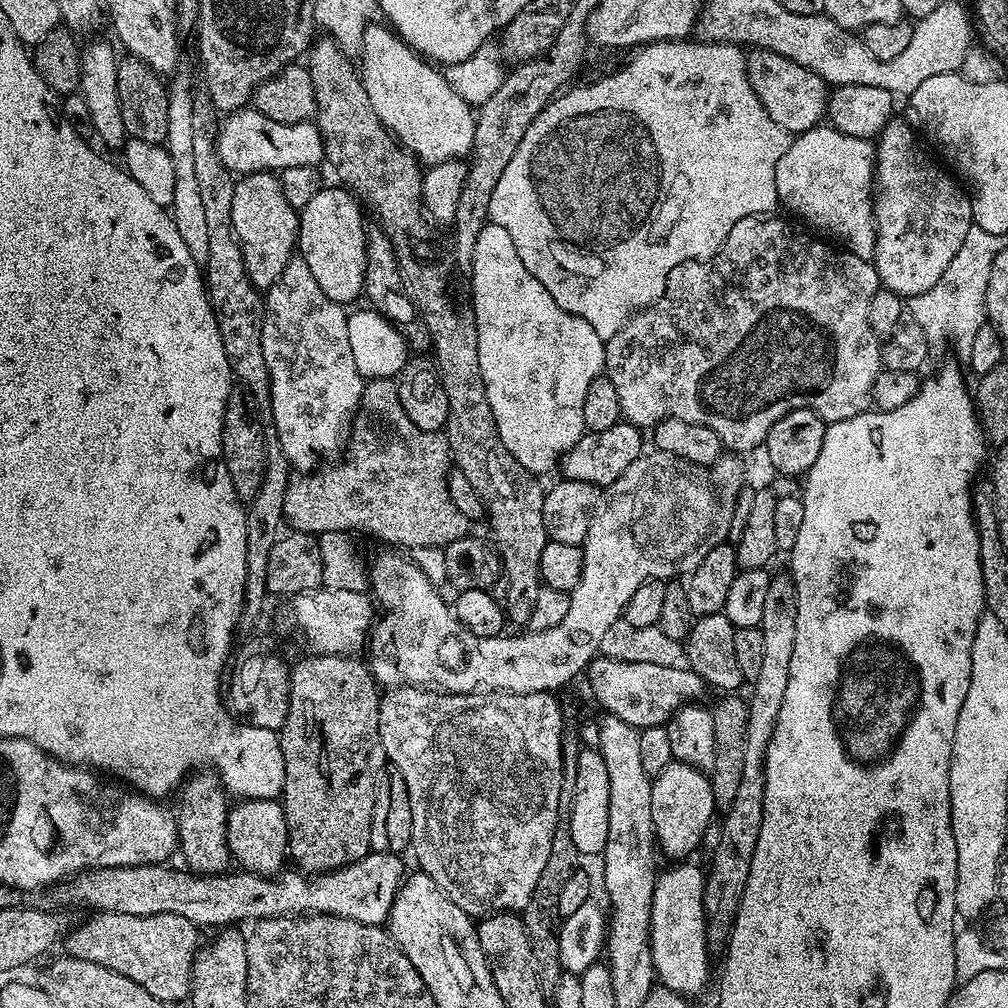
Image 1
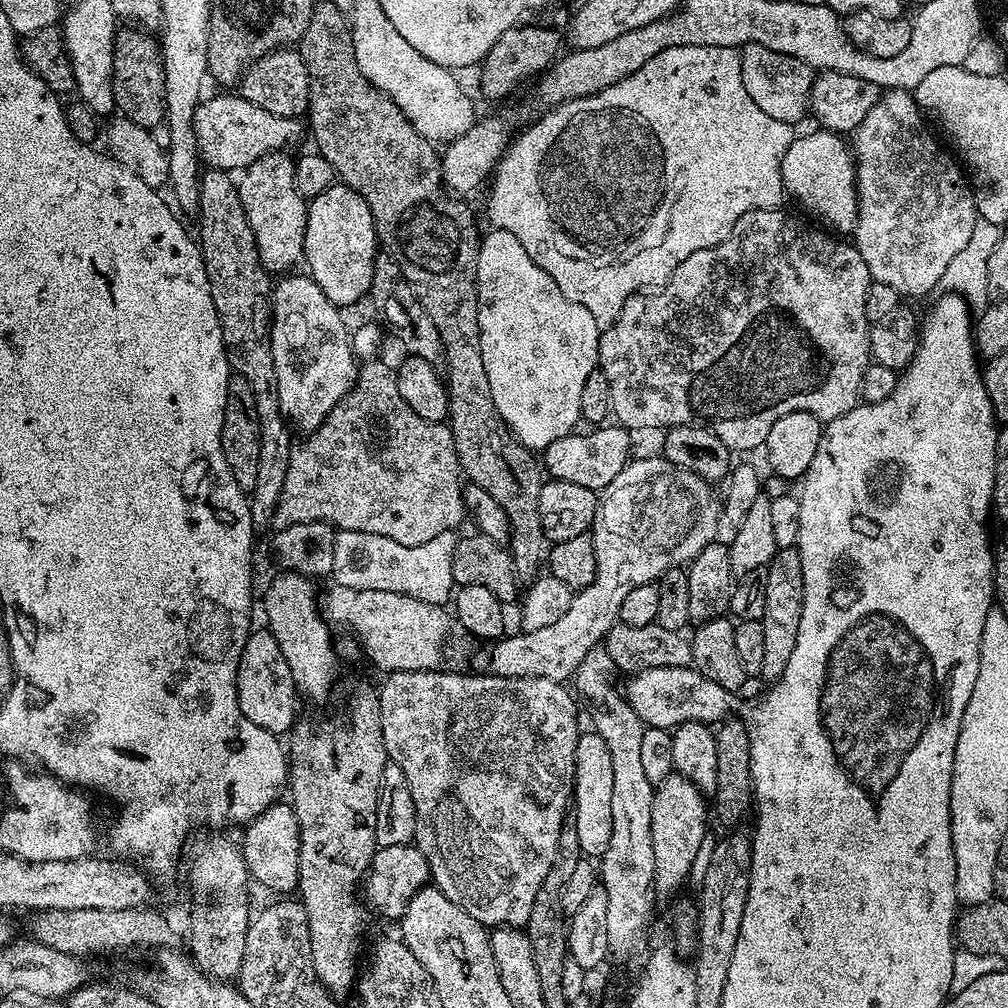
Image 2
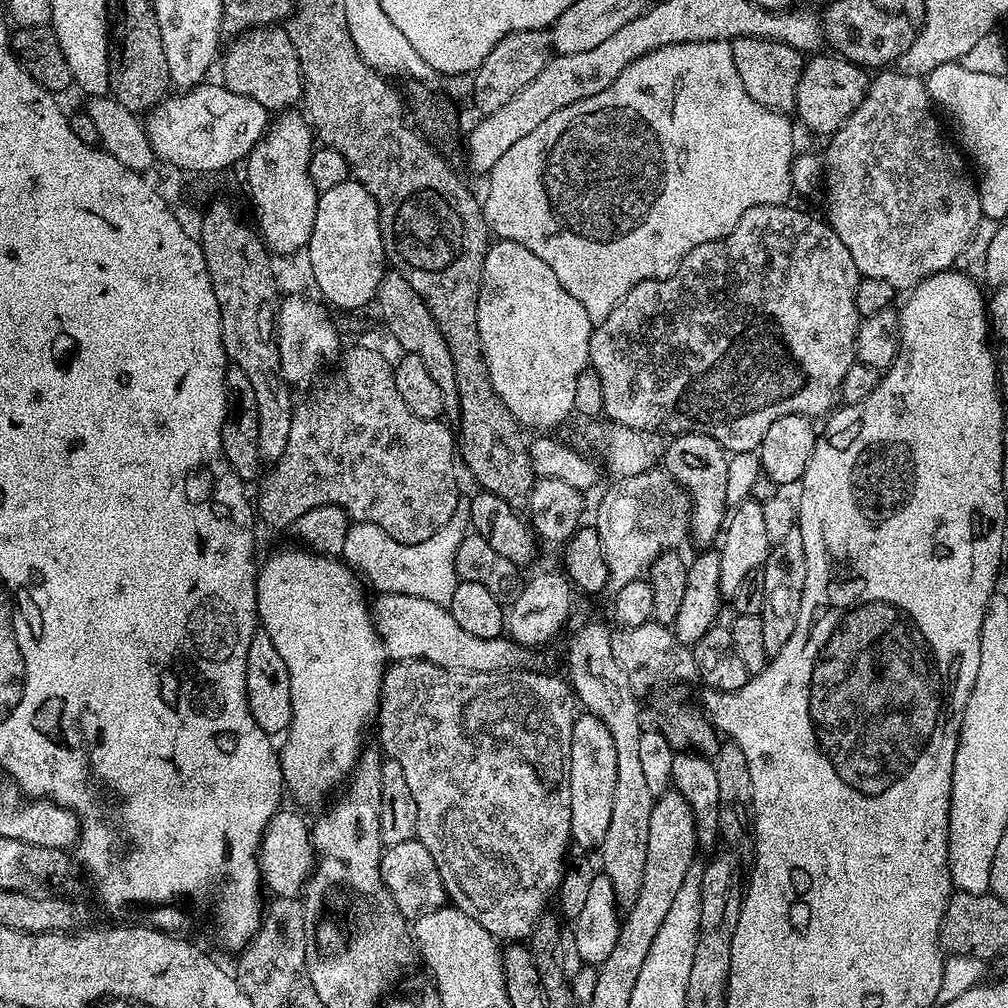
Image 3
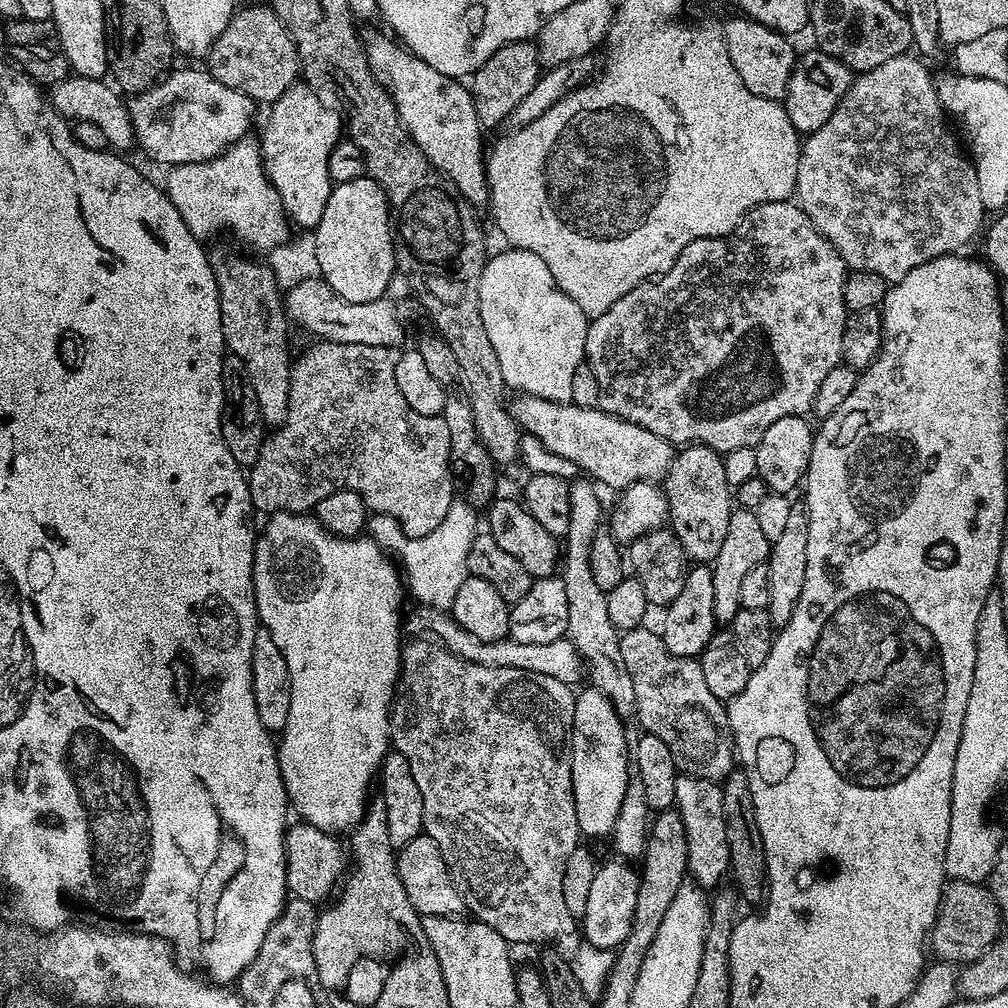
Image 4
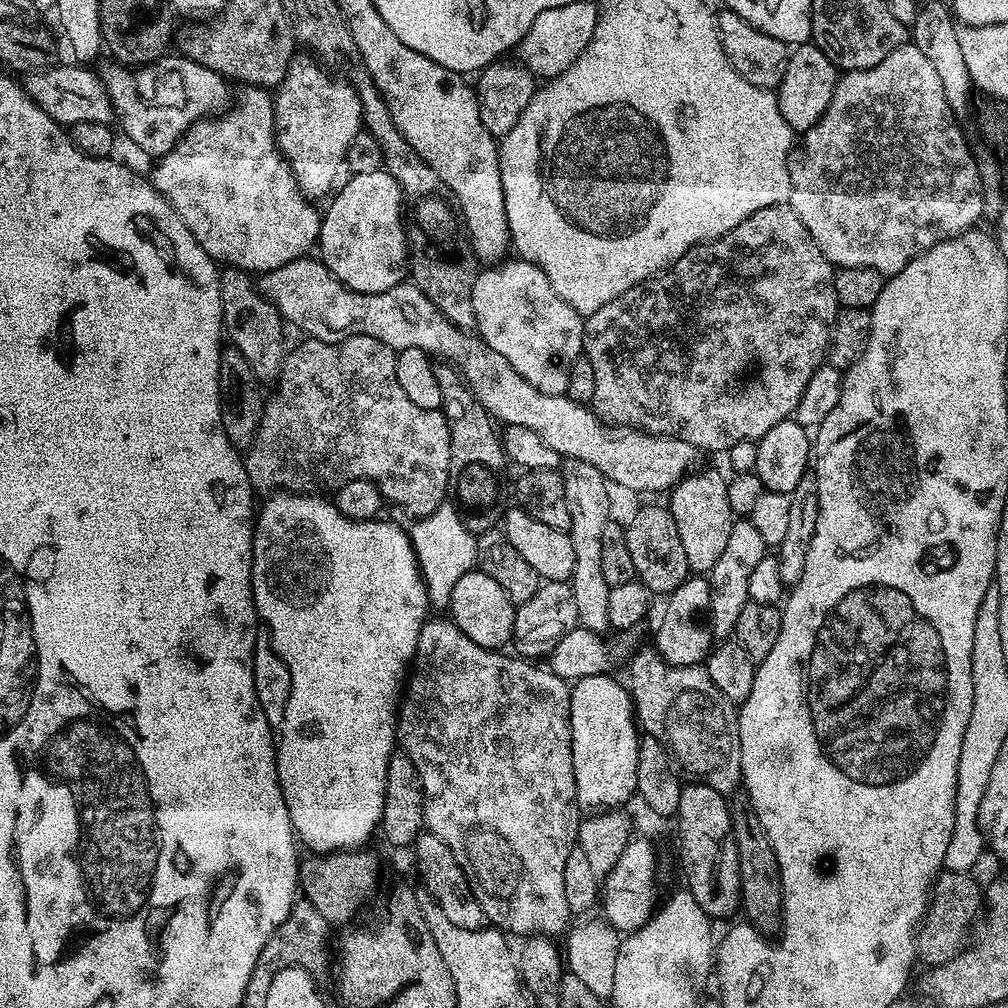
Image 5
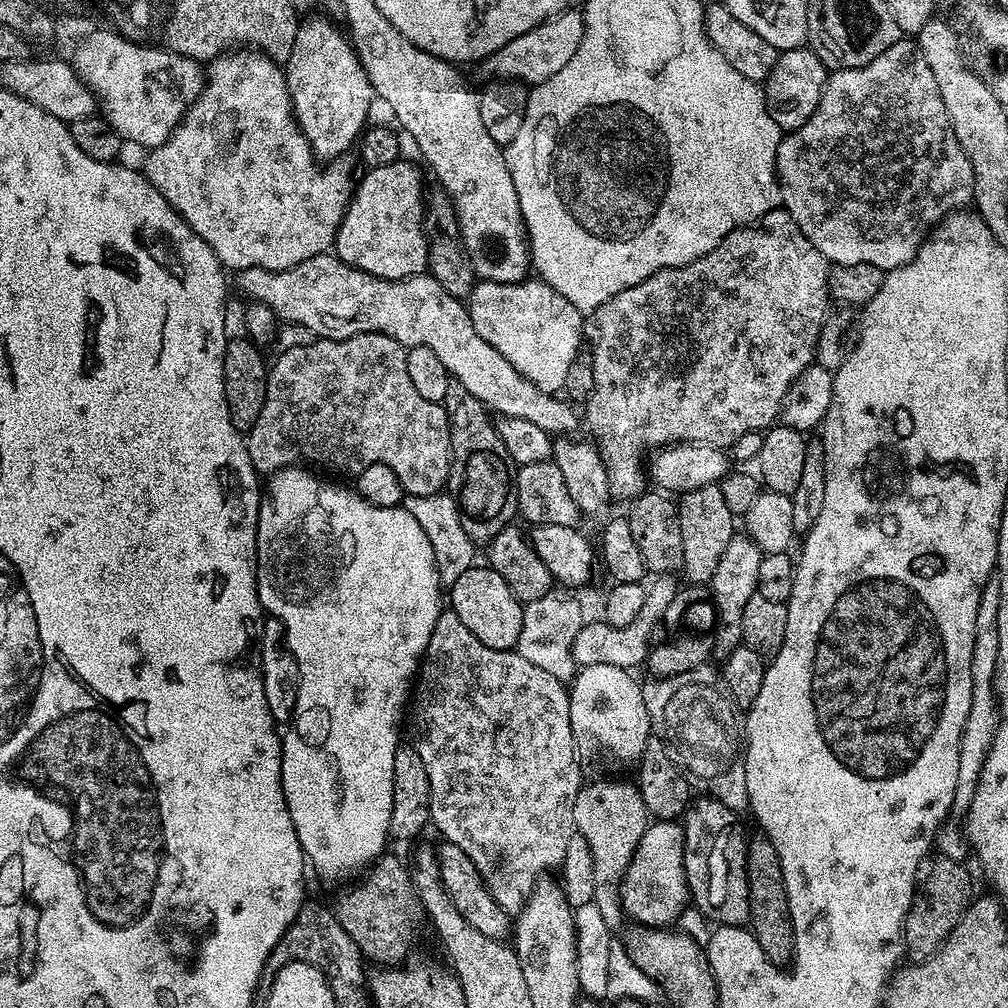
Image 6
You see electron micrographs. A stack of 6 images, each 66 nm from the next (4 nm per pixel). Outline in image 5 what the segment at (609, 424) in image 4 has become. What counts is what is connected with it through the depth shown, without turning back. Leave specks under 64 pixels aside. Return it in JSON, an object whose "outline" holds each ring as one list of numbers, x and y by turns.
{"outline":[[424,299,424,344,419,351,427,353,432,358,443,358,460,369,464,383,475,396,481,409,489,417,501,420,501,425,526,426,526,430,534,430,550,450,558,450,561,458,581,459,600,471,608,482,615,483,620,488,629,488,632,492,664,492,675,488,679,480,683,480,689,472,697,467,698,449,689,440,677,440,674,436,656,436,652,432,641,432,638,428,609,426,589,410,585,405,571,400,567,394,551,396,526,382,522,374,518,374,502,354,492,351,482,340,469,334,465,329,455,328,446,317,438,318,438,306]]}

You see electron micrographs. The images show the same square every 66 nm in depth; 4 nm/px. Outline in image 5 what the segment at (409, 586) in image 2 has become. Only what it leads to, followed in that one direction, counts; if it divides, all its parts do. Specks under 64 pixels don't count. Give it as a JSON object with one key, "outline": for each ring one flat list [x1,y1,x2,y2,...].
{"outline":[[450,502,440,504,438,510,432,511,430,515,413,519,411,522,413,523,412,528,409,527,408,533,412,539,412,547,420,564,421,579,425,583,428,601,435,609,436,607,445,609,448,607,449,598,453,594,455,583,475,567,475,535,465,526,459,509]]}

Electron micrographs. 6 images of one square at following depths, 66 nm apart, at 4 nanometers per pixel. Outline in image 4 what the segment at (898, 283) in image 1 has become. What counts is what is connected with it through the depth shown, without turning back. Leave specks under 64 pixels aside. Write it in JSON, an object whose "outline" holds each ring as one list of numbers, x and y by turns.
{"outline":[[905,54,898,58,889,58,887,62,882,62,882,66,874,66,874,70,859,73,853,79,850,90,842,98,842,102,838,102,834,114,830,114,826,126,818,126,818,130,807,133,806,139,800,145,798,158,798,178,794,196,800,209,807,214,810,222,814,222,818,231,834,245,849,269,878,274,888,281,889,285,897,284,902,278,906,278,906,274,910,274,910,270,934,258,950,256,964,250,964,247,975,238,976,231,980,227,981,231,986,224,986,219,984,220,986,209,982,202,982,190,978,190,976,166,972,163,969,153,962,147,944,107,940,105,934,75,932,76,931,70,923,63,927,64,919,55]]}

